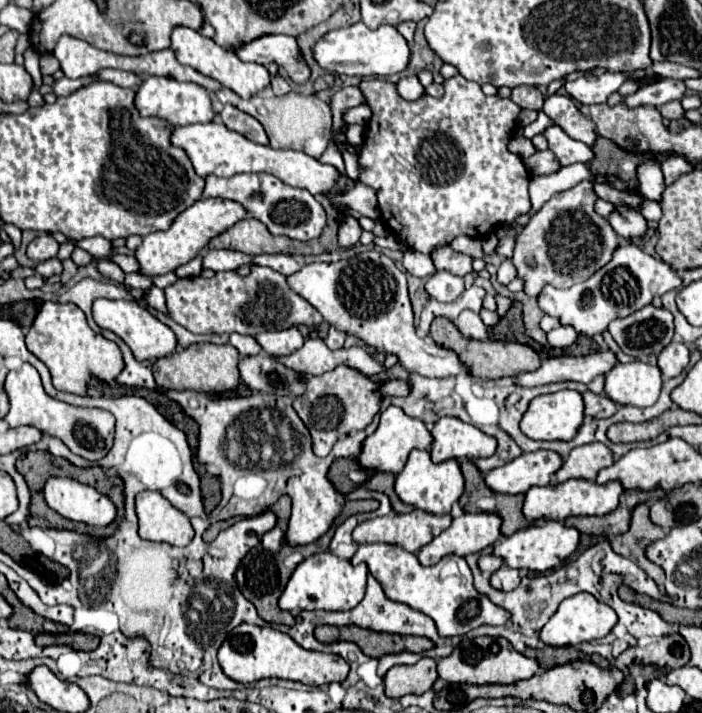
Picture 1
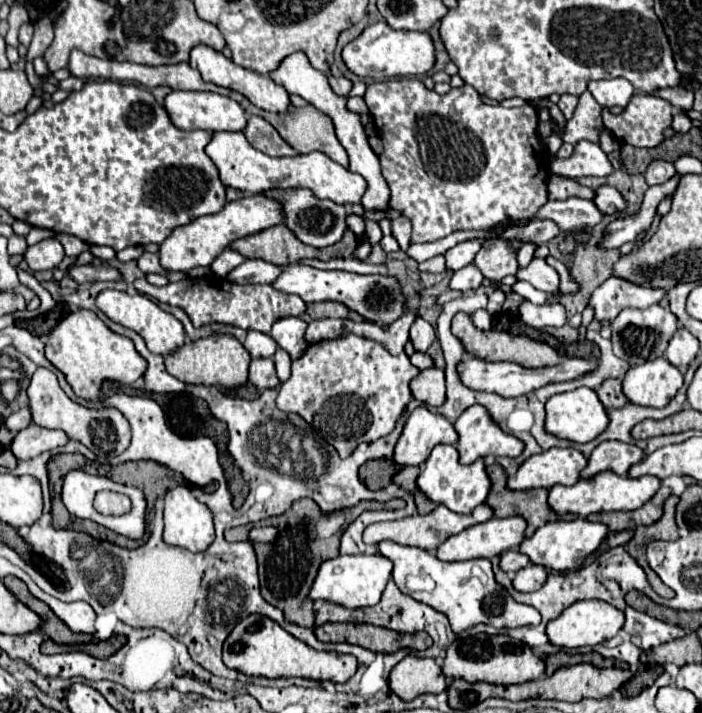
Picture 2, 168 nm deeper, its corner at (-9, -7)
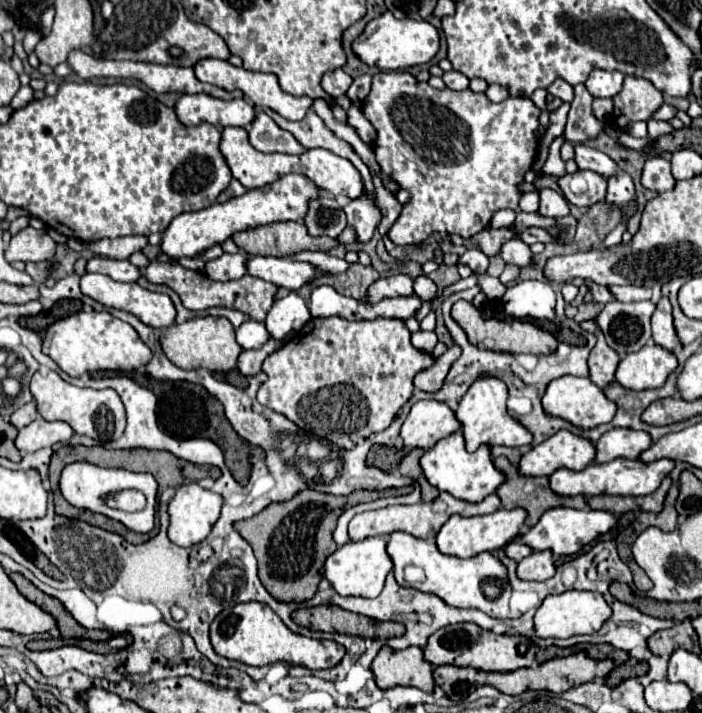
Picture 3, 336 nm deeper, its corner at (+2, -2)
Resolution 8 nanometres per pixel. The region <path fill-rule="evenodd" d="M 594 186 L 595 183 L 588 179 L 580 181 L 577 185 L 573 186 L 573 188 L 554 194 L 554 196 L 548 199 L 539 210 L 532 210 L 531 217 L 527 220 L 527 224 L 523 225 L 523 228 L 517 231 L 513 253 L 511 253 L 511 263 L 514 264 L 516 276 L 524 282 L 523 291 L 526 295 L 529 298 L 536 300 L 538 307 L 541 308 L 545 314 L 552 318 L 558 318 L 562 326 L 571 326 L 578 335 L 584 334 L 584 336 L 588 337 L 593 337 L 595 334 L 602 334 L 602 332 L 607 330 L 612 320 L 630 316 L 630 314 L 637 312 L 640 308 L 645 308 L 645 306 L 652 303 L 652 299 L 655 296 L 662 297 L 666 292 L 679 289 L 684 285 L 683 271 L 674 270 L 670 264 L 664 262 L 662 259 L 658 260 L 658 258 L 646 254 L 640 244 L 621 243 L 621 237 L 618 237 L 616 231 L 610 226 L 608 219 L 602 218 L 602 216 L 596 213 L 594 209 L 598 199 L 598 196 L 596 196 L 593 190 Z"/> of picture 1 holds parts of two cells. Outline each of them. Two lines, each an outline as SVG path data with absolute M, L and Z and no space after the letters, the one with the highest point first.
M586 179L573 188L554 194L539 210L532 210L527 224L517 231L511 263L514 264L516 276L524 282L523 291L529 298L538 301L543 288L547 285L566 289L588 280L597 270L610 262L614 251L619 248L621 237L618 237L616 231L610 226L608 219L602 218L594 209L598 199L593 190L594 186L595 183Z
M620 243L619 248L614 251L610 262L597 270L591 278L578 285L572 285L566 289L558 289L547 285L542 290L542 295L537 301L538 307L552 318L558 318L562 326L571 326L575 332L584 336L593 337L607 330L612 320L630 316L640 308L645 308L652 303L656 296L662 297L666 292L683 287L683 271L674 270L670 264L662 259L654 258L646 254L640 244Z

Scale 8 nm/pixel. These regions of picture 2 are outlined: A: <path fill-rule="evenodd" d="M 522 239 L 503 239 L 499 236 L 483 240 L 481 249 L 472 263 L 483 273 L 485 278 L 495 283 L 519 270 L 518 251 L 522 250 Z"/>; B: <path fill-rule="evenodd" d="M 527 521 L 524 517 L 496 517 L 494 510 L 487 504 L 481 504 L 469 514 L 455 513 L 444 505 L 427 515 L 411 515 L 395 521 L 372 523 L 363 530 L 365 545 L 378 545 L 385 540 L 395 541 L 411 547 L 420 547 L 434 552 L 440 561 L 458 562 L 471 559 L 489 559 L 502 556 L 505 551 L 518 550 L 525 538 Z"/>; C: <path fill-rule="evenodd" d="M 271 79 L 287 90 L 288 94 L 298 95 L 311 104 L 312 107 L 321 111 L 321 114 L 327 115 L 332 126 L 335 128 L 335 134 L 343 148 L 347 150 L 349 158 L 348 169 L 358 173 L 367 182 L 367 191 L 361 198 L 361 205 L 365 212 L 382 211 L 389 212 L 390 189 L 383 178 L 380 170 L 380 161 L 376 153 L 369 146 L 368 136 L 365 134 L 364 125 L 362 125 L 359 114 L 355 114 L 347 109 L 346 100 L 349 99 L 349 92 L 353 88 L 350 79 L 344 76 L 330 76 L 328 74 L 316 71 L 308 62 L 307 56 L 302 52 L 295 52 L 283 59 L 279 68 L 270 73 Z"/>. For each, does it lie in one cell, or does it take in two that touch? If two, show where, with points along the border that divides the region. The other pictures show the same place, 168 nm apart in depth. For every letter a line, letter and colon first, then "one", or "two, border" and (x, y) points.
A: one
B: two, border (494, 517), (477, 524), (472, 524), (459, 532), (451, 534), (435, 552)
C: two, border (329, 75), (327, 77), (329, 86), (346, 99)

